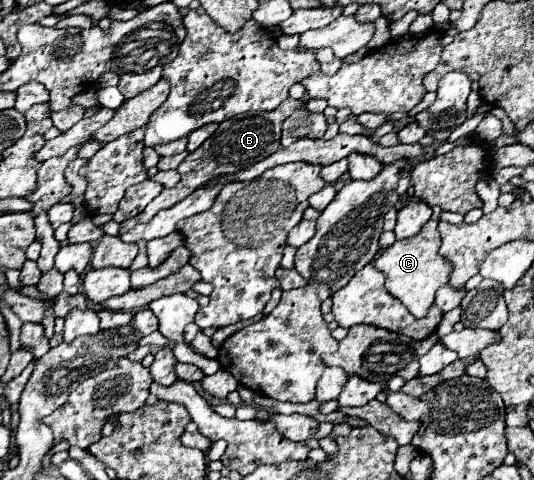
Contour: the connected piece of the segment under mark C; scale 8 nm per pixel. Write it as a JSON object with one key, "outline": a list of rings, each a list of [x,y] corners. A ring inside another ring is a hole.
{"outline":[[[428,221],[422,231],[414,239],[396,241],[390,245],[378,259],[372,261],[372,265],[386,275],[386,291],[394,295],[404,307],[418,319],[422,319],[428,309],[434,303],[436,291],[448,283],[448,275],[452,267],[444,257],[438,253],[440,249],[440,233],[438,233],[438,221]]]}

